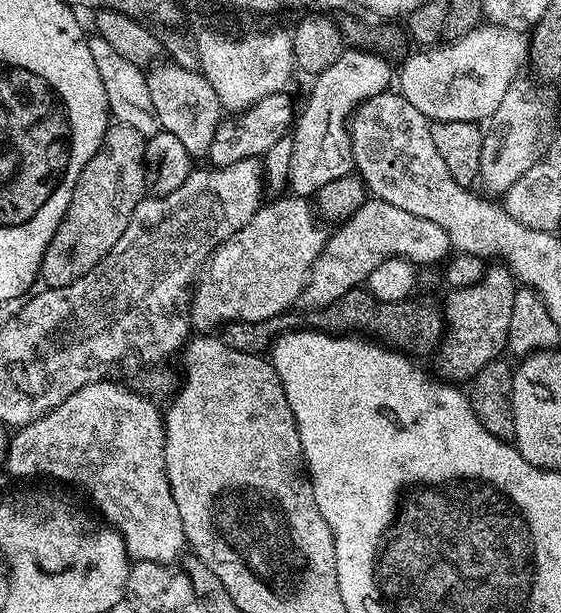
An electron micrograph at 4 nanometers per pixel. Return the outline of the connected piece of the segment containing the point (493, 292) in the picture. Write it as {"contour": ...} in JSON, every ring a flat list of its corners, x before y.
{"contour":[[492,264,485,269,478,284,447,291,448,299,442,302,446,323,444,336,434,350,439,377,453,384,467,383,478,371,486,368,486,364,497,361,503,355,500,353,505,353,510,311,514,308,517,289,516,275,503,264]]}

